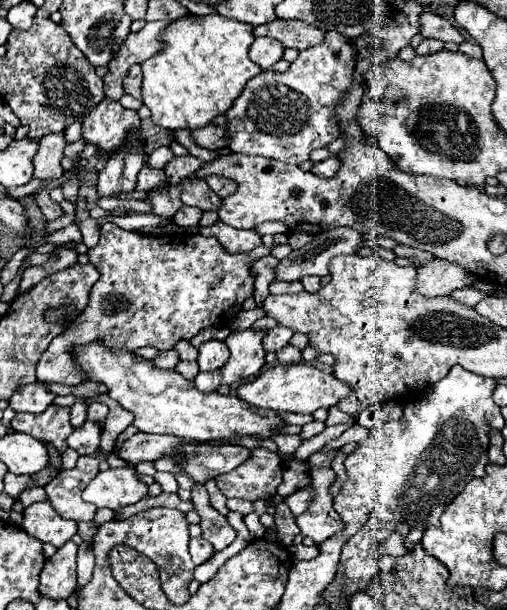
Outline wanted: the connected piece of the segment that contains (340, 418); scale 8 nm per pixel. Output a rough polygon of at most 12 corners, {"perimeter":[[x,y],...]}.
{"perimeter":[[337,406],[329,408],[327,426],[347,424],[351,414],[341,412]]}

